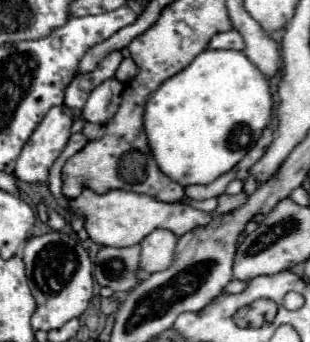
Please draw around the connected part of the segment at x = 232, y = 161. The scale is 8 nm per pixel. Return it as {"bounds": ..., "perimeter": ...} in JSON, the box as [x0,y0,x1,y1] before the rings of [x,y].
{"bounds":[144,50,272,188],"perimeter":[[[204,50],[202,54],[198,54],[190,66],[186,66],[182,72],[178,72],[176,76],[168,78],[166,82],[160,84],[160,88],[148,98],[146,102],[146,110],[144,110],[144,130],[146,130],[146,136],[148,136],[148,142],[150,142],[150,150],[154,154],[154,160],[158,162],[158,168],[174,182],[178,182],[182,188],[190,186],[190,184],[210,184],[214,182],[218,176],[230,172],[246,154],[246,148],[236,148],[236,138],[232,138],[232,132],[238,128],[238,126],[248,126],[252,130],[252,138],[254,134],[258,136],[270,122],[270,114],[272,114],[272,94],[270,94],[270,88],[268,88],[268,82],[264,78],[264,74],[246,58],[244,52],[238,52],[238,50]]]}

